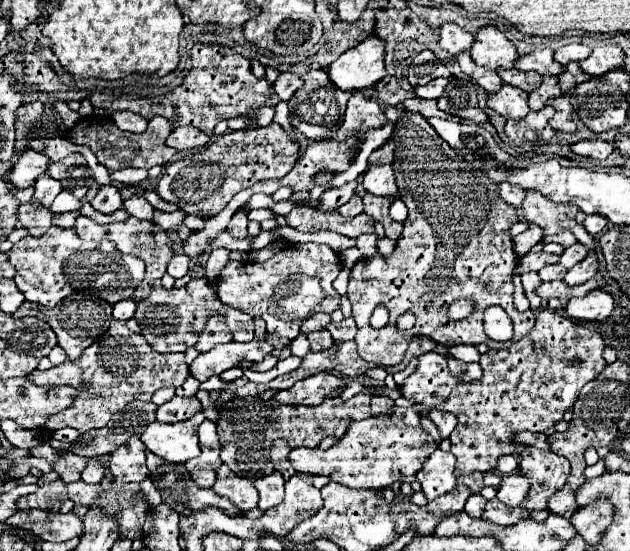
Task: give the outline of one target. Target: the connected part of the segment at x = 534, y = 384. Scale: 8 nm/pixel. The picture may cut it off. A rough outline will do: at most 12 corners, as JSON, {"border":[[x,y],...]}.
{"border":[[543,309],[461,383],[425,353],[403,397],[457,417],[457,477],[497,469],[603,371],[599,333]]}

